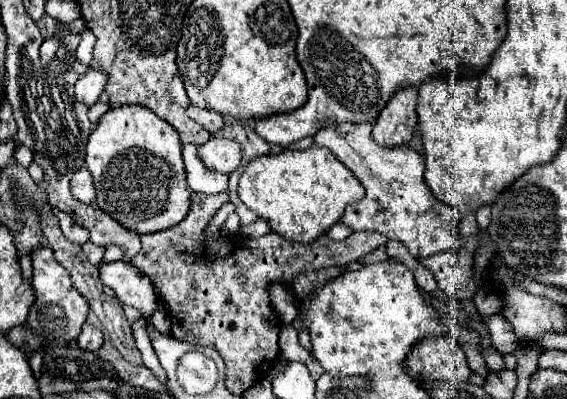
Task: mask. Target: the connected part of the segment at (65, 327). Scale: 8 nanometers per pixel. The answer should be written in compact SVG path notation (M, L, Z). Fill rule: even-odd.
M39 246L37 250L31 252L31 258L33 258L31 284L35 288L37 300L33 304L33 310L29 312L27 324L43 342L71 344L81 334L81 326L89 314L89 302L75 290L75 286L71 284L69 272L53 258L53 250Z

